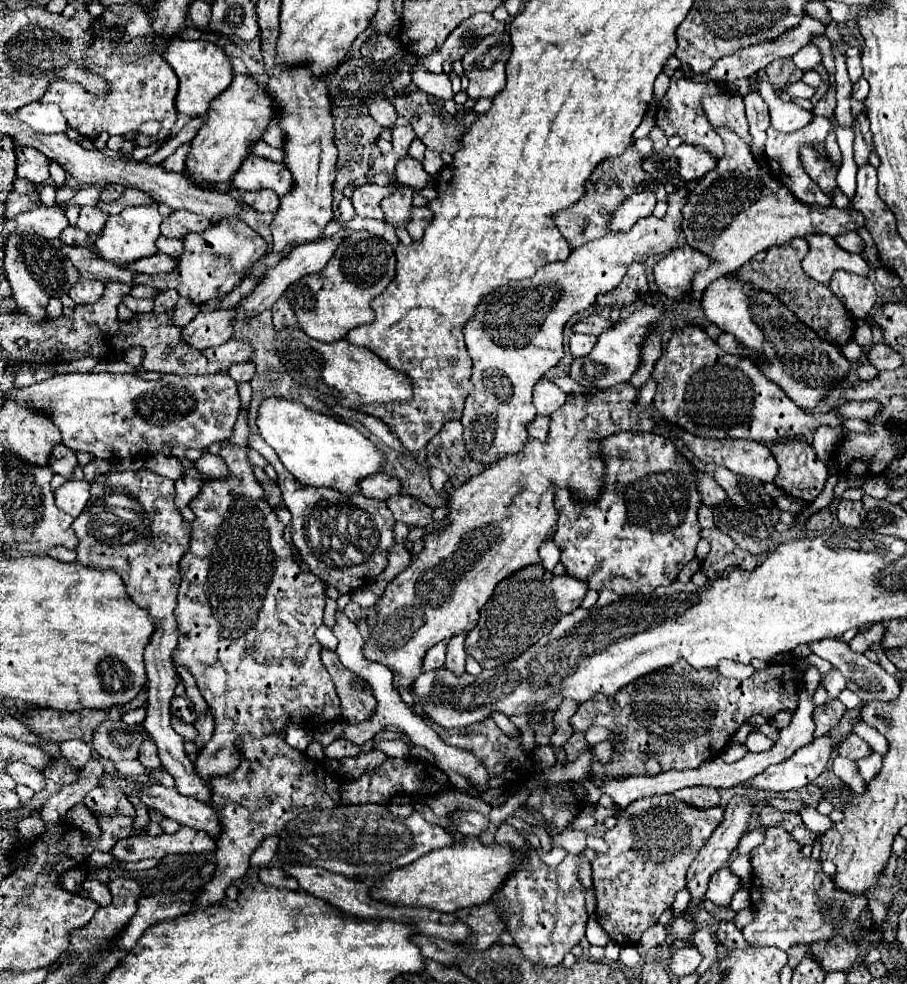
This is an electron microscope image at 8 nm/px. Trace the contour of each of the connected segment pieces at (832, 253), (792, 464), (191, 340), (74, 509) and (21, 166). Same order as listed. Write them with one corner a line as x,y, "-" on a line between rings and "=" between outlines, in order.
809,235
807,241
809,241
809,253
803,259
803,271
809,273
809,277
813,277
817,283
827,285
833,273
839,269
863,277
869,275
869,263
861,255
853,255
841,249
835,243
835,239
=
795,439
773,443
771,453
779,461
775,485
791,497
813,503
827,481
827,467
817,461
811,441
=
217,309
213,313
199,313
185,329
183,341
195,349
217,347
233,335
233,309
=
69,479
55,491
55,503
71,517
77,517
89,501
89,489
91,489
89,481
=
15,147
17,155
17,177
33,183
43,183
49,179
49,159
33,147

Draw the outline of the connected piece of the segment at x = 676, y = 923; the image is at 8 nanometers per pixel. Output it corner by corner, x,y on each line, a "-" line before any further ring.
675,917
671,927
669,927
669,935
679,939
679,941
687,941
691,939
691,933
697,929
695,921
685,921
683,917

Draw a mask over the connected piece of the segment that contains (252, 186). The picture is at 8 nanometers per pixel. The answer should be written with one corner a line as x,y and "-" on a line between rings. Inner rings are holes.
247,155
241,169
233,175
233,185
243,191
257,191
257,189
271,189
279,197
293,189
293,177
289,169
281,163

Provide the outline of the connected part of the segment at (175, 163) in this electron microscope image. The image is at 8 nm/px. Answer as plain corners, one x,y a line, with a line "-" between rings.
181,145
171,157
167,157
167,159
161,163
161,167
163,167
165,171
179,173
184,171
185,161
187,161
187,145

